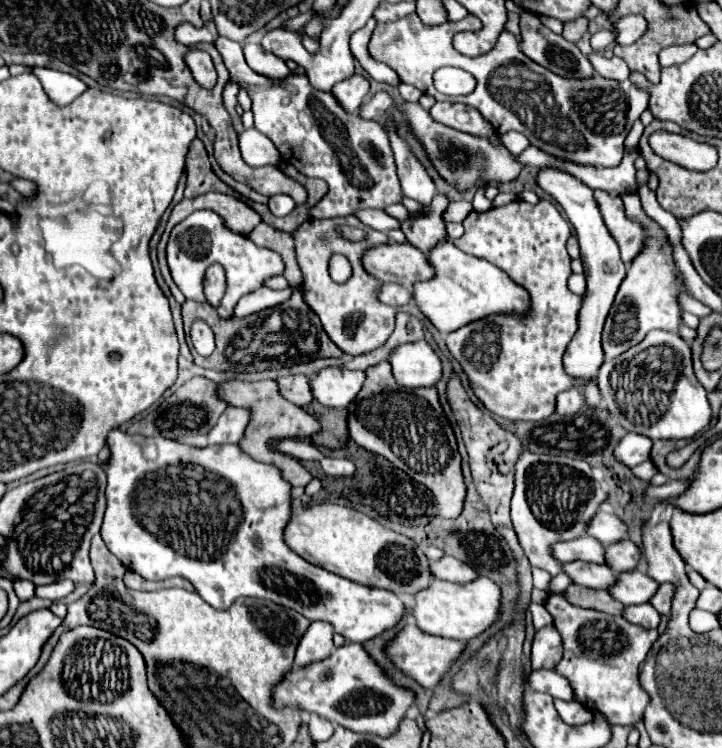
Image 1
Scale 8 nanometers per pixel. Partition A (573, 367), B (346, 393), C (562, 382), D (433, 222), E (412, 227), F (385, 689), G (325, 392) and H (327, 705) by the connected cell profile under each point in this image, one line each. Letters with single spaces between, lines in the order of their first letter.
A
B G
C
D E
F H

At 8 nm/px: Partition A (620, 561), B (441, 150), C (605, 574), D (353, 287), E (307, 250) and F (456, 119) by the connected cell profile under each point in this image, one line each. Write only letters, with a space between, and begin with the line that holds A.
A
B
C
D E
F

